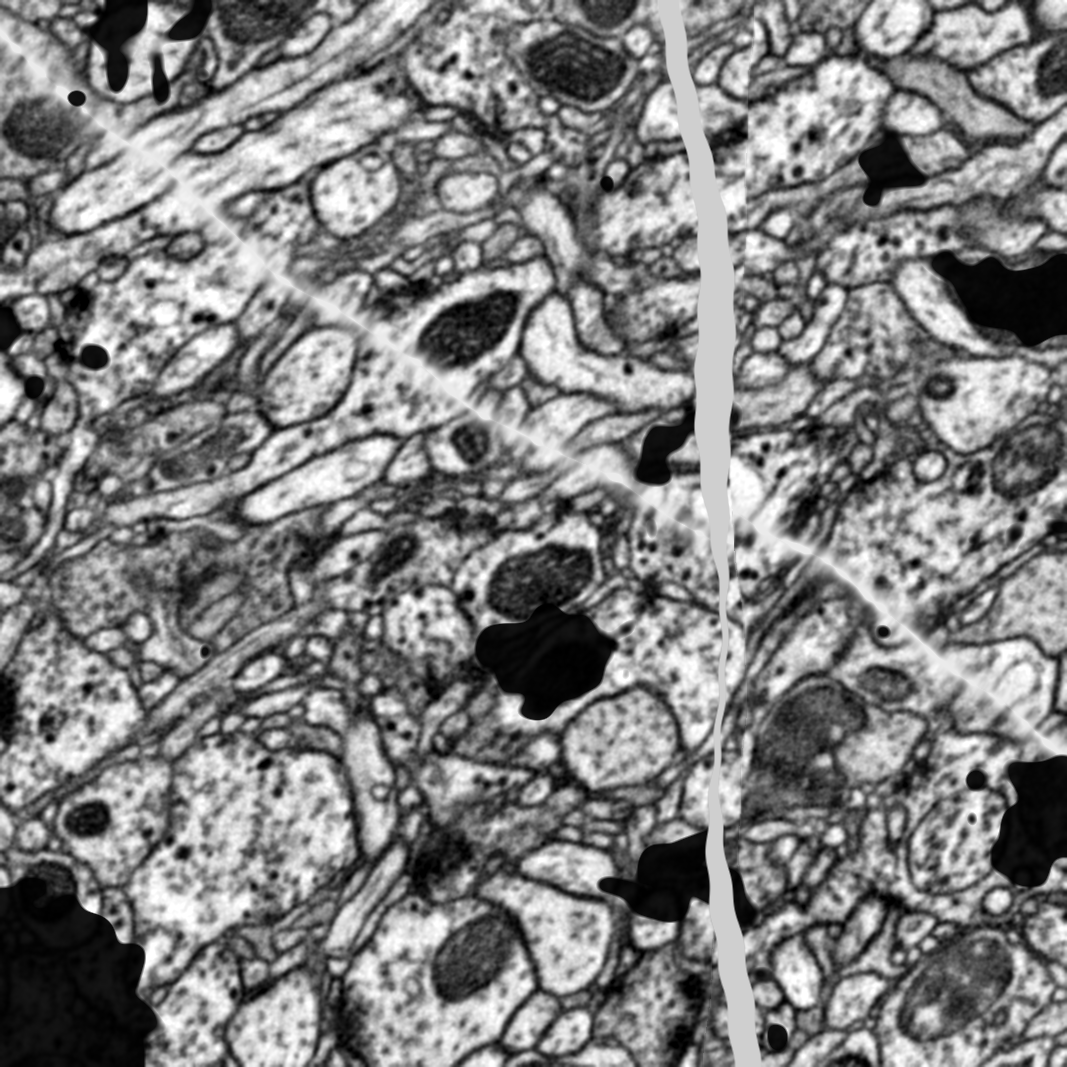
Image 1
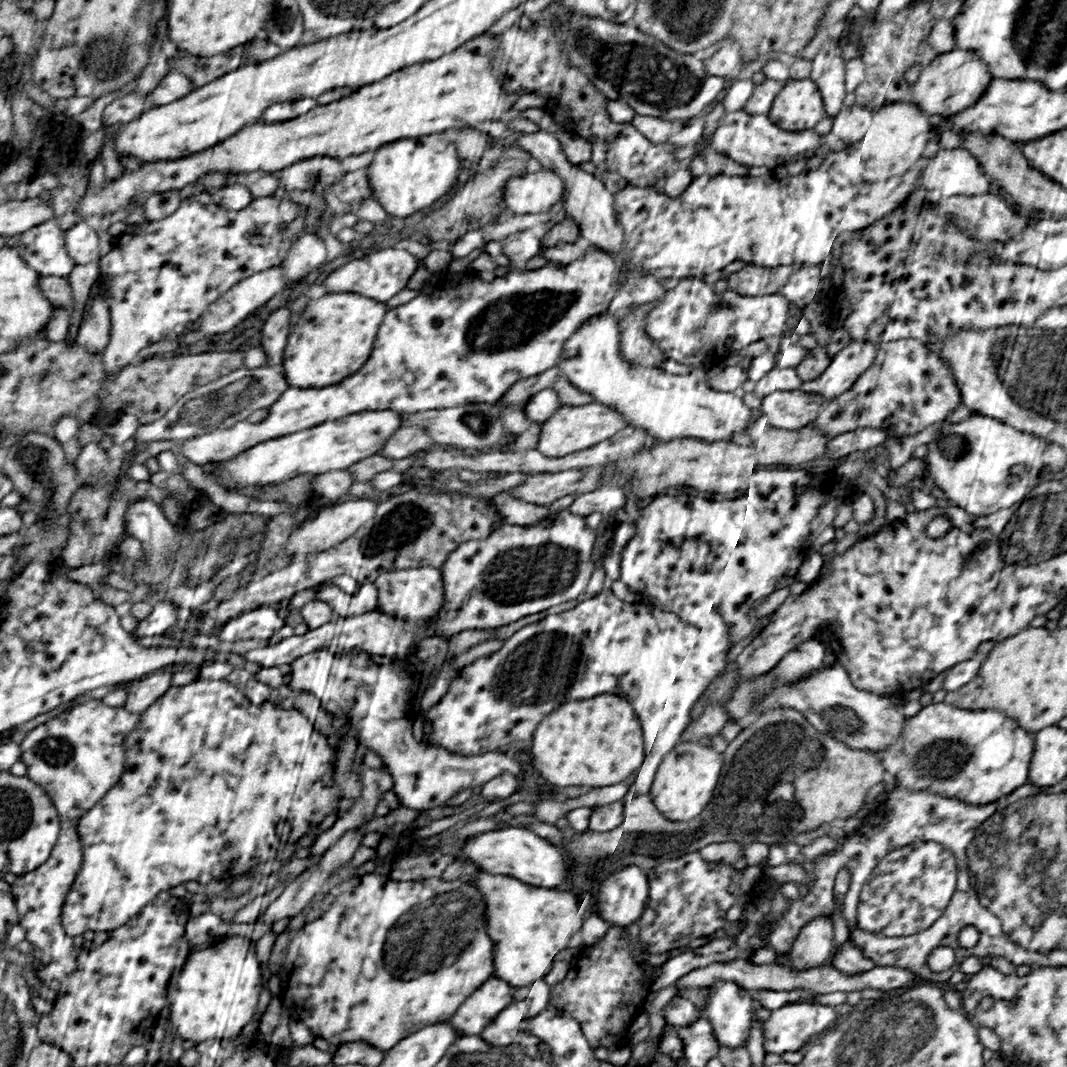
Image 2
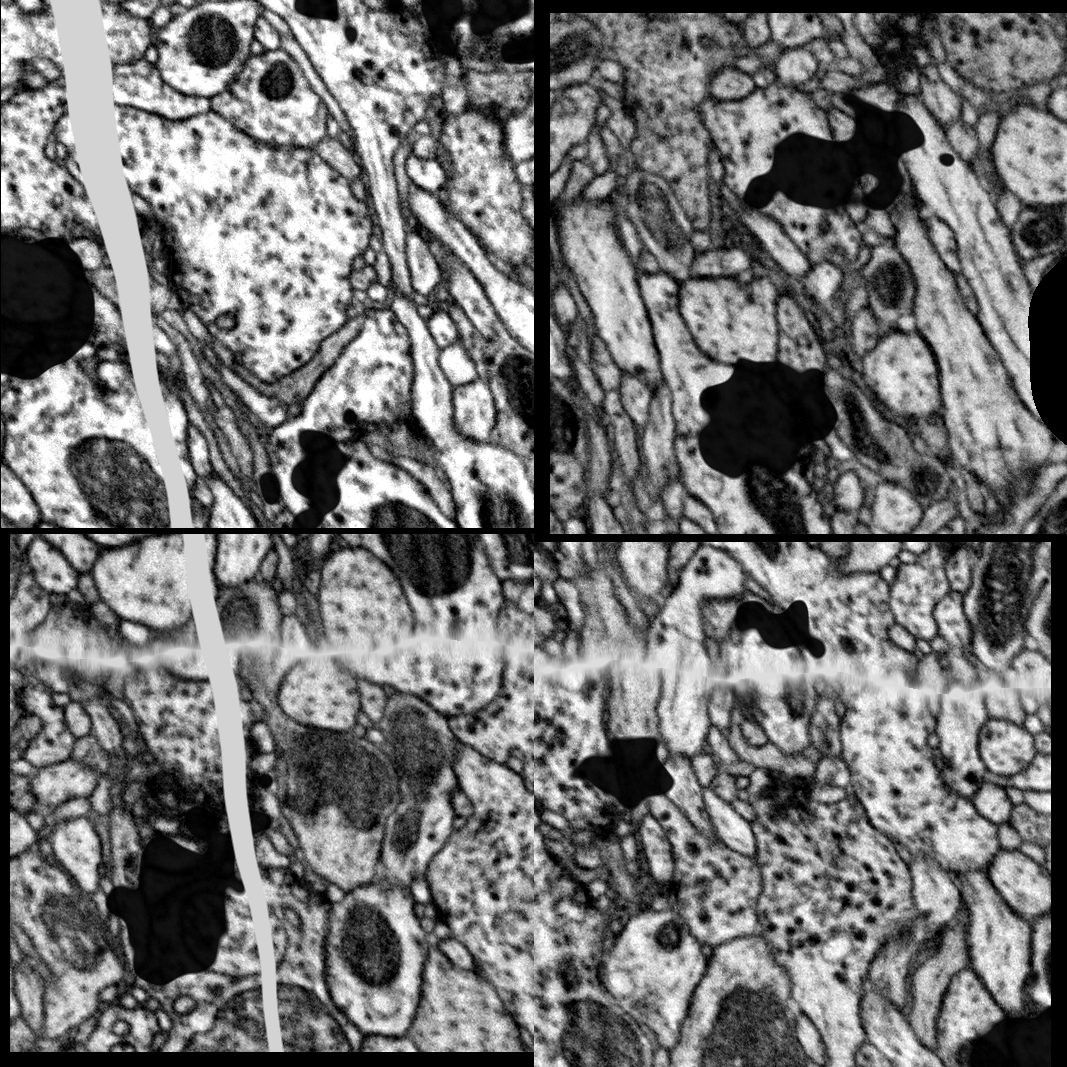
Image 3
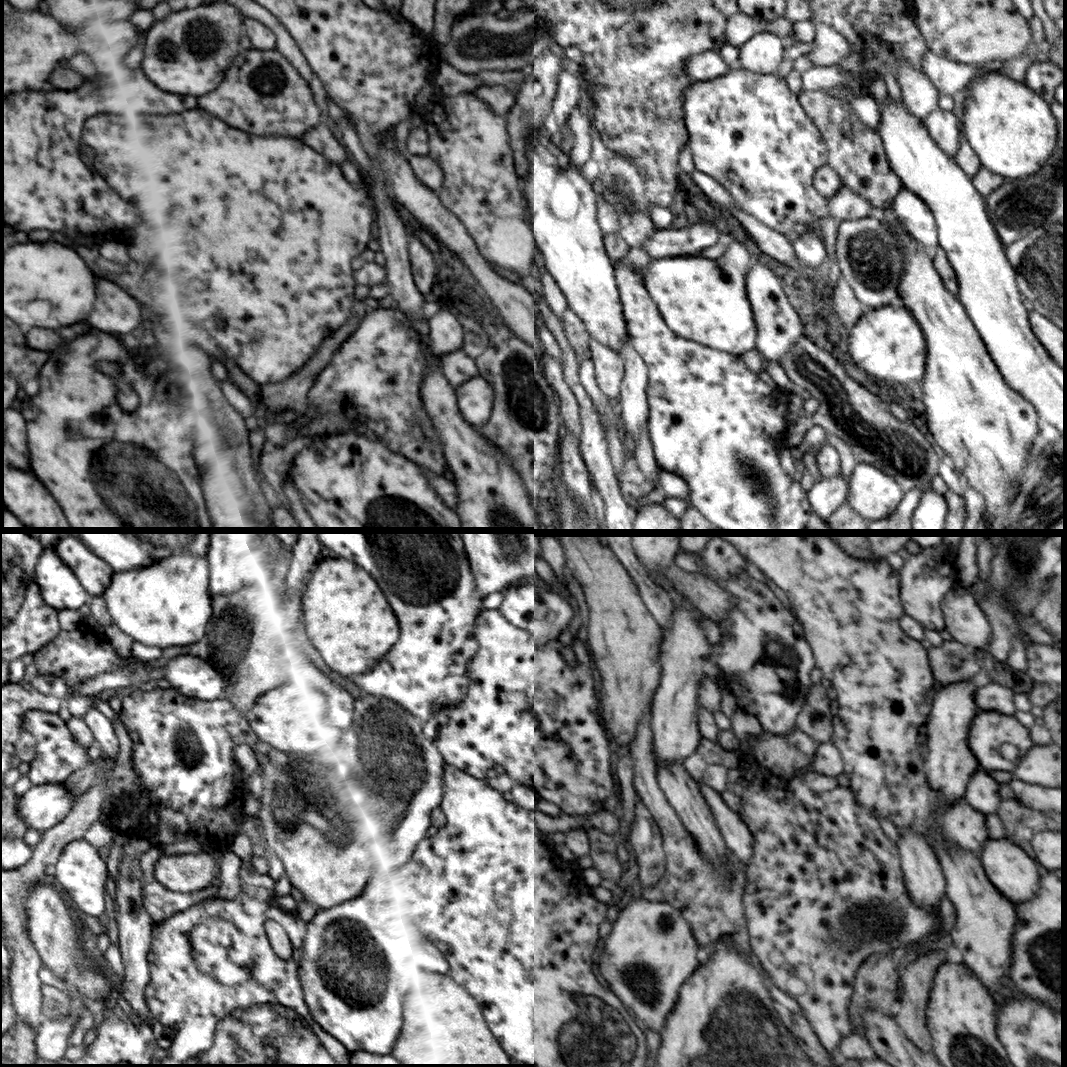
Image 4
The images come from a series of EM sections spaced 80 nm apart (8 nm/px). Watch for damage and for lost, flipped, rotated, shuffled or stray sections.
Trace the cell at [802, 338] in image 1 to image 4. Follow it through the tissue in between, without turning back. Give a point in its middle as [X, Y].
[739, 839]

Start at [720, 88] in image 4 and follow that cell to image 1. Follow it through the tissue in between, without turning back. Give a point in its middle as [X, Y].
[119, 335]

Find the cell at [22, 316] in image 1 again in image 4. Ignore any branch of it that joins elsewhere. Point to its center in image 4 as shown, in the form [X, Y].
[763, 54]

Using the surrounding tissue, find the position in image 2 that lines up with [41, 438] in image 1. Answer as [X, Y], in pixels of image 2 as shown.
[70, 366]

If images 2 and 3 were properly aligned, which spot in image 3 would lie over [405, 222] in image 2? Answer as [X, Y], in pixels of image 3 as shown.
[852, 380]

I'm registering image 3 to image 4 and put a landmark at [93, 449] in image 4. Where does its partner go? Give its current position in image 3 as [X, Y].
[72, 445]

